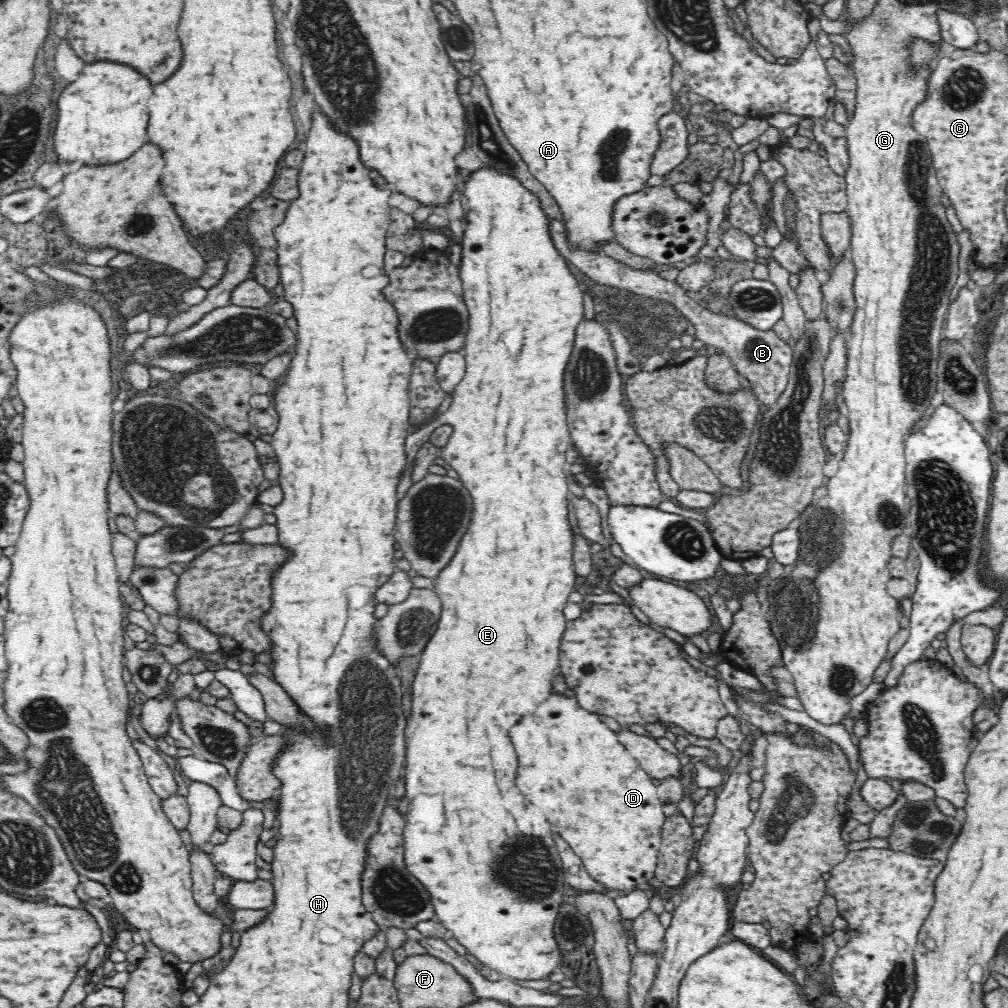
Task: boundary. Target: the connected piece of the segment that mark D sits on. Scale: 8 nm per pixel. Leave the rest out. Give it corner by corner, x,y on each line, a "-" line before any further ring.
552,692
548,700
544,700
536,712
532,712
532,716
534,718
522,718
520,724
510,728
512,744
520,756
516,784
522,794
528,796
532,804
536,804
549,822
554,824
553,832
570,844
594,880
608,890
614,890
615,895
636,888
649,891
649,887
654,885
661,831
667,819
651,776
644,772
640,763
618,740
617,733
609,729
600,717
582,708
575,697
568,698

